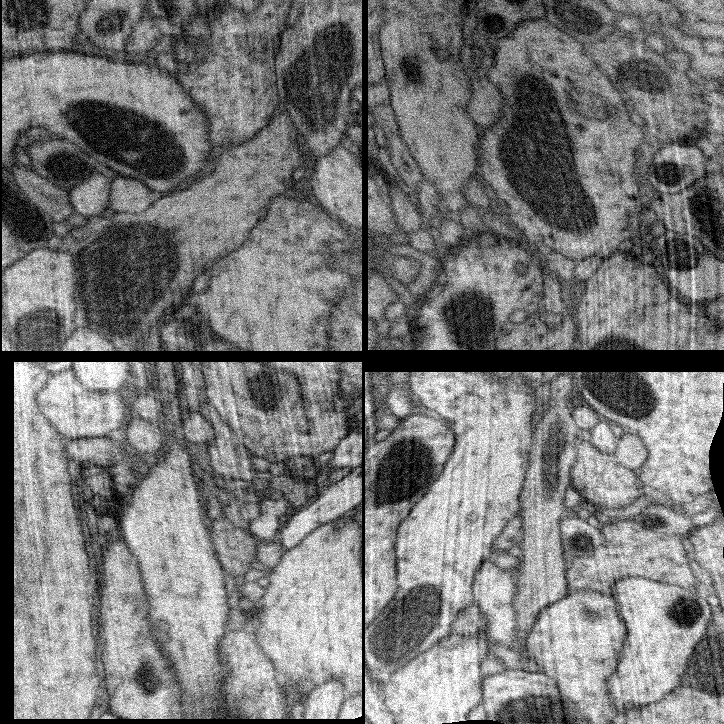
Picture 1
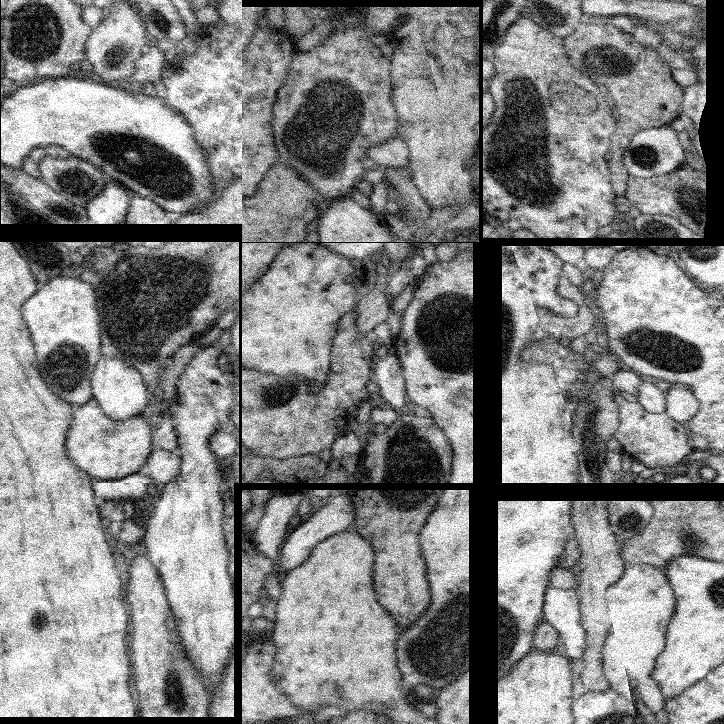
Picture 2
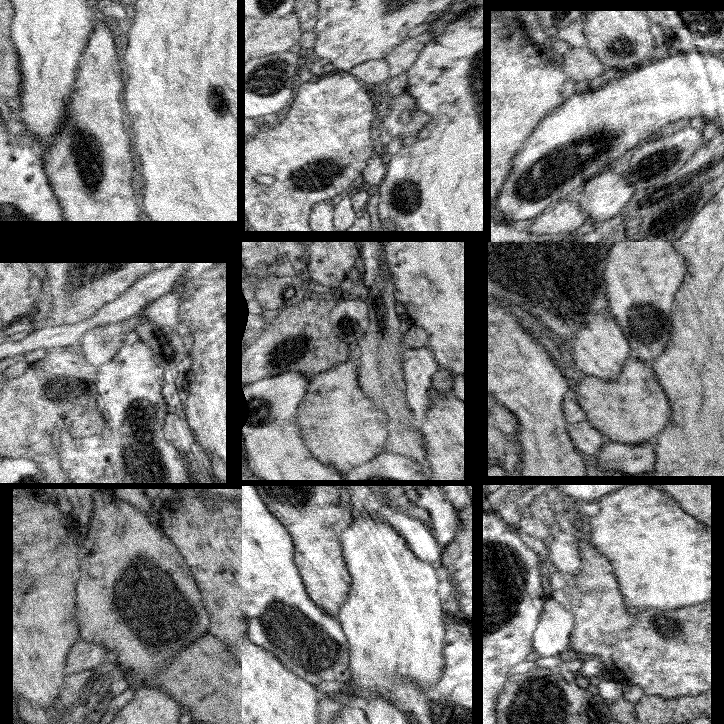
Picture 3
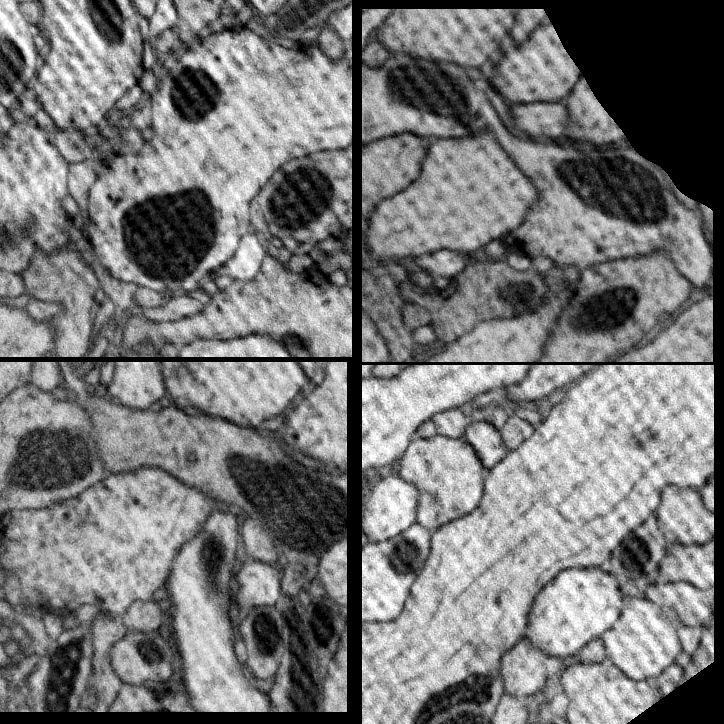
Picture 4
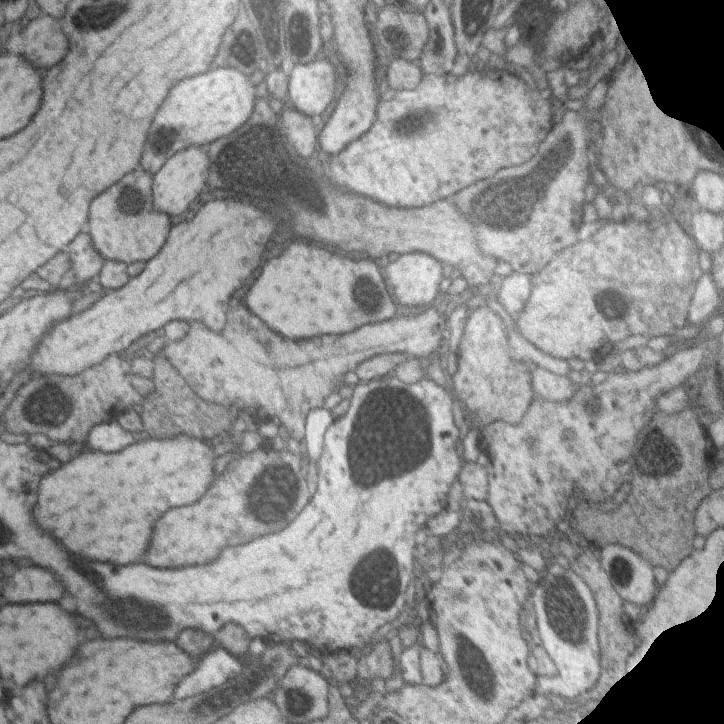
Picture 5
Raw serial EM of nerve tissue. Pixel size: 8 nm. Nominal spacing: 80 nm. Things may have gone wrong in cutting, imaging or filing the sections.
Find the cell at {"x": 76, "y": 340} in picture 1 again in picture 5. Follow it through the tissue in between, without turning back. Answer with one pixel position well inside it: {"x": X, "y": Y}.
{"x": 179, "y": 183}

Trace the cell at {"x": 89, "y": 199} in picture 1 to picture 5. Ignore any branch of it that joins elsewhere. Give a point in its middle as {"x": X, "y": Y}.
{"x": 312, "y": 89}

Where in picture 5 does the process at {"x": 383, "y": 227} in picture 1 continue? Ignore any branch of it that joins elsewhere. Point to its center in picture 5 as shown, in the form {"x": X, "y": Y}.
{"x": 417, "y": 276}

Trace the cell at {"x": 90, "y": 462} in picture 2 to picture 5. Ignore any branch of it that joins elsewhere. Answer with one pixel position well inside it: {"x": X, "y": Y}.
{"x": 123, "y": 227}

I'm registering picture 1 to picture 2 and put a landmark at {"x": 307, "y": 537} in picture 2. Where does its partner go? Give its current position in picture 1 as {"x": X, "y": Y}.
{"x": 309, "y": 520}

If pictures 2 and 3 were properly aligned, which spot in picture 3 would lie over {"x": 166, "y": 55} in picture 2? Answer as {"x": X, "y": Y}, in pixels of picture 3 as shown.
{"x": 557, "y": 49}

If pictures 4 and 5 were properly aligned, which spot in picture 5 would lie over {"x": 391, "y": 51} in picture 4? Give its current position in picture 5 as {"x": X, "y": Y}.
{"x": 171, "y": 650}

